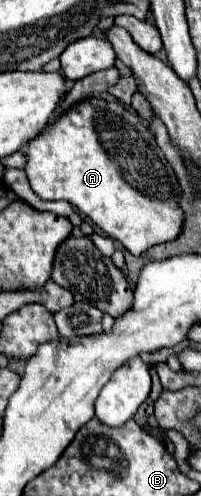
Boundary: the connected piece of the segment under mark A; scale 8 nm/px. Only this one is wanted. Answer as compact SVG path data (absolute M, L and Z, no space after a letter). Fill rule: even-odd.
M89 98L73 106L65 116L55 120L43 134L27 146L27 178L31 188L43 200L67 200L83 216L91 218L107 236L119 240L131 254L141 256L155 244L171 242L183 226L183 210L179 208L181 186L163 150L155 142L155 134L145 122L129 112L121 102L105 102Z

